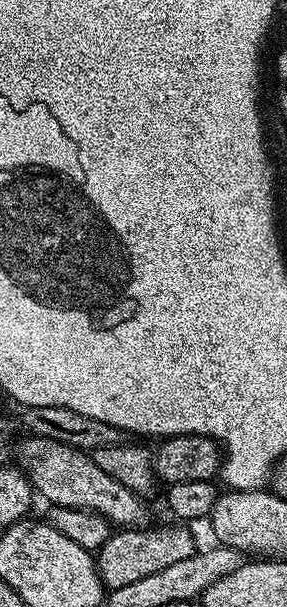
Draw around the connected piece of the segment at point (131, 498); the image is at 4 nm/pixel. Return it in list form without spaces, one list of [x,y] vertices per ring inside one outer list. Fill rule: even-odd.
[[[26,436],[19,446],[17,443],[16,465],[29,480],[35,495],[50,502],[51,507],[90,510],[118,528],[134,528],[141,523],[138,521],[142,518],[143,499],[124,488],[124,484],[112,480],[112,476],[96,465],[87,451],[60,444],[60,440]]]

